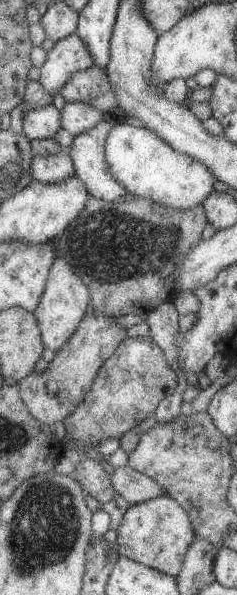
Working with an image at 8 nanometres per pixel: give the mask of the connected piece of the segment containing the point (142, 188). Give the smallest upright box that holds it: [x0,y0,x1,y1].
[104,120,217,211]

